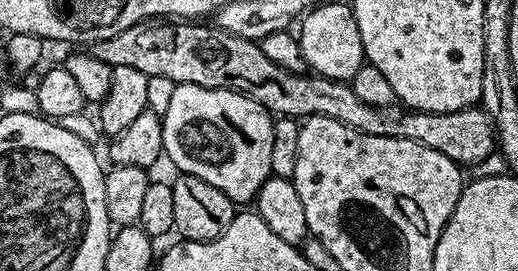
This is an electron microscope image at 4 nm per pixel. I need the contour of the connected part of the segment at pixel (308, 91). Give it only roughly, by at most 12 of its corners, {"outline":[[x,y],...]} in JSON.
{"outline":[[145,21],[91,44],[106,65],[237,91],[471,165],[496,150],[477,105],[366,105],[351,82],[274,65],[200,21]]}

